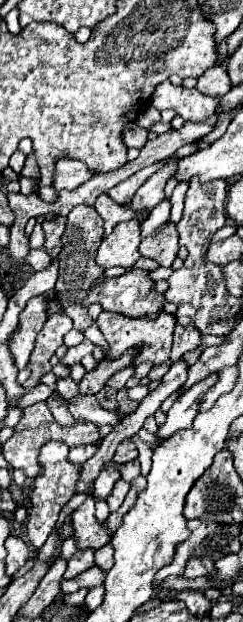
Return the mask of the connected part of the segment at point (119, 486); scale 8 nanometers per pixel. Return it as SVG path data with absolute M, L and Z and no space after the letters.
M118 480L118 482L116 482L114 490L112 490L112 492L108 494L108 498L106 498L106 500L108 500L108 506L110 506L112 512L118 510L118 508L122 506L122 502L124 502L128 490L130 490L130 484L128 484L128 482L124 482L124 480Z

